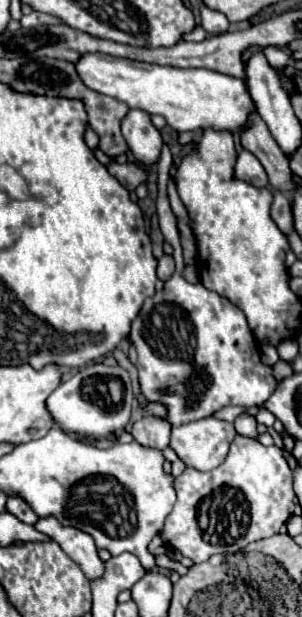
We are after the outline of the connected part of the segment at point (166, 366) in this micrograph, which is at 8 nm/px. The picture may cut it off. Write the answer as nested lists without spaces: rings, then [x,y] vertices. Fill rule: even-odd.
[[[163,147],[163,151],[161,151],[161,157],[159,157],[159,197],[157,197],[157,215],[159,215],[159,225],[161,225],[161,231],[163,231],[163,235],[165,235],[165,239],[175,247],[175,251],[173,251],[173,257],[175,257],[175,263],[177,263],[177,269],[175,269],[175,273],[171,275],[171,279],[169,281],[165,281],[165,287],[161,289],[161,291],[157,291],[153,297],[147,297],[145,299],[145,303],[143,303],[143,307],[141,307],[141,311],[139,311],[139,315],[137,315],[137,319],[131,323],[131,335],[129,335],[129,339],[131,339],[131,343],[135,345],[135,349],[137,349],[137,373],[139,373],[139,385],[141,385],[141,401],[139,401],[139,405],[141,405],[141,409],[147,409],[147,405],[149,403],[161,403],[161,405],[165,405],[167,407],[167,413],[165,413],[165,421],[171,425],[171,427],[181,427],[183,423],[191,423],[191,421],[197,421],[197,419],[205,419],[205,417],[211,417],[211,415],[215,415],[215,411],[219,411],[219,409],[223,409],[223,407],[227,407],[227,405],[261,405],[263,401],[267,401],[269,399],[269,395],[275,391],[275,385],[277,385],[277,379],[273,377],[273,367],[271,365],[265,365],[263,361],[261,361],[261,355],[259,355],[259,343],[257,343],[257,339],[255,339],[255,335],[253,335],[253,331],[249,329],[249,323],[247,323],[247,319],[245,319],[245,315],[243,315],[243,311],[239,309],[239,307],[235,307],[229,299],[225,299],[225,297],[221,297],[219,293],[215,293],[215,291],[209,291],[207,287],[203,287],[201,283],[189,283],[189,281],[185,281],[185,277],[183,277],[183,269],[185,269],[185,263],[183,263],[183,255],[181,255],[181,247],[179,247],[179,231],[177,231],[177,223],[175,223],[175,215],[173,215],[173,211],[171,211],[171,207],[169,207],[169,199],[167,199],[167,181],[169,181],[169,169],[171,169],[171,153],[169,153],[169,149],[167,147]],[[199,369],[205,369],[205,375],[207,375],[207,389],[205,391],[185,391],[187,387],[189,387],[189,379],[193,377],[193,375],[197,375],[199,379],[201,379],[201,375],[199,375]]]

